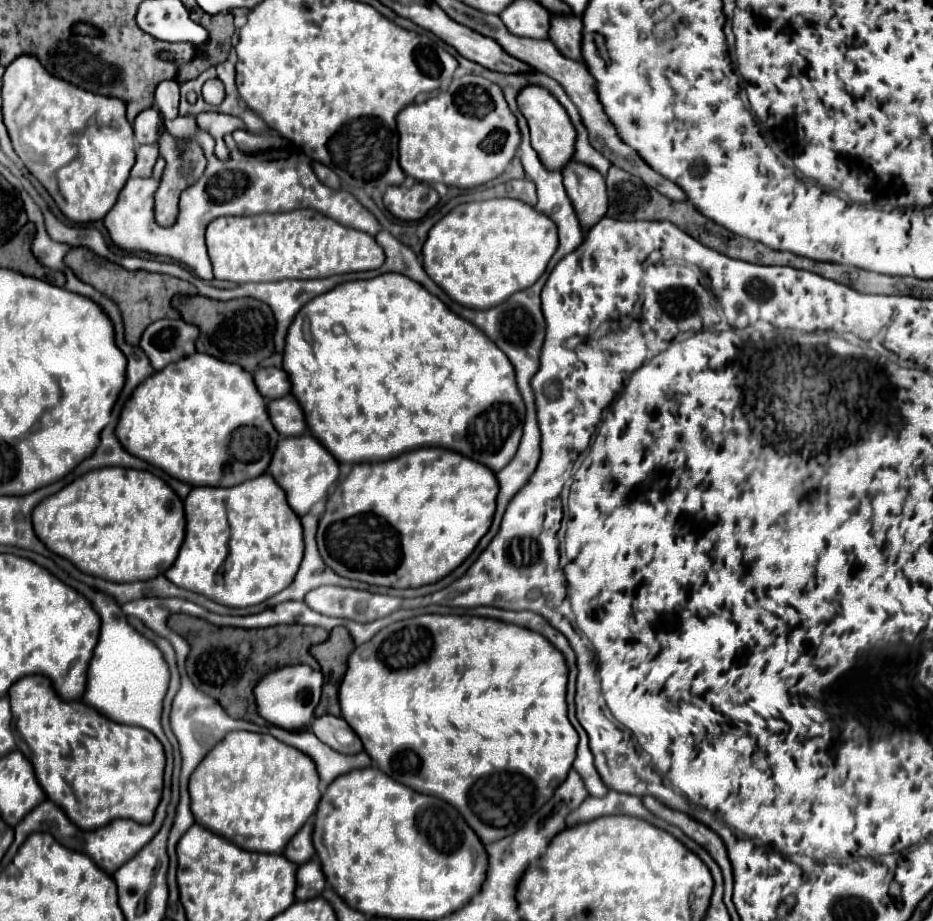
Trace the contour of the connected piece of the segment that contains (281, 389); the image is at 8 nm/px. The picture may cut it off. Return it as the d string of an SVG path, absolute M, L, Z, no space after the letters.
M260 368L254 372L254 384L264 400L274 400L290 394L290 380L282 368Z

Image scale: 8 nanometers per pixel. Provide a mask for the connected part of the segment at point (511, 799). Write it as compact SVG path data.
M422 614L394 622L382 628L370 642L358 646L348 658L348 670L340 684L338 698L340 698L342 718L362 740L364 752L368 752L372 762L378 764L382 772L390 774L390 778L410 786L412 790L418 790L422 794L434 794L436 798L450 802L468 822L468 826L478 834L482 844L486 844L486 842L496 842L506 834L514 834L516 828L524 826L524 822L534 812L538 812L546 800L550 800L550 794L554 794L554 790L566 780L566 774L572 768L578 746L578 732L574 730L566 714L566 678L568 678L568 668L564 656L538 632L502 620L480 618L480 616Z

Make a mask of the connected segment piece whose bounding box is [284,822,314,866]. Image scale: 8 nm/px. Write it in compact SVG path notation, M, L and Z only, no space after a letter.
M306 822L298 832L296 836L288 842L286 850L284 850L284 856L294 862L294 864L304 864L308 860L314 858L314 846L310 846L310 822Z

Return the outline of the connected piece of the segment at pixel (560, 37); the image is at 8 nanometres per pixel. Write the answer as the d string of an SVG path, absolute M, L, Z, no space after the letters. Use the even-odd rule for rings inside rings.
M552 18L550 20L550 40L554 46L572 60L584 64L582 58L582 20L574 18Z

